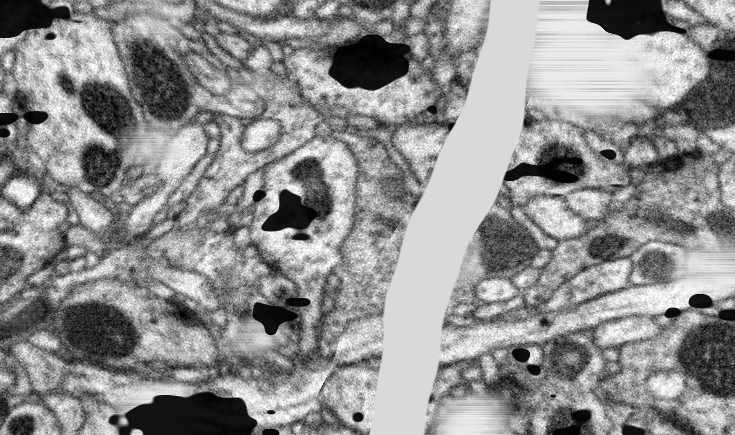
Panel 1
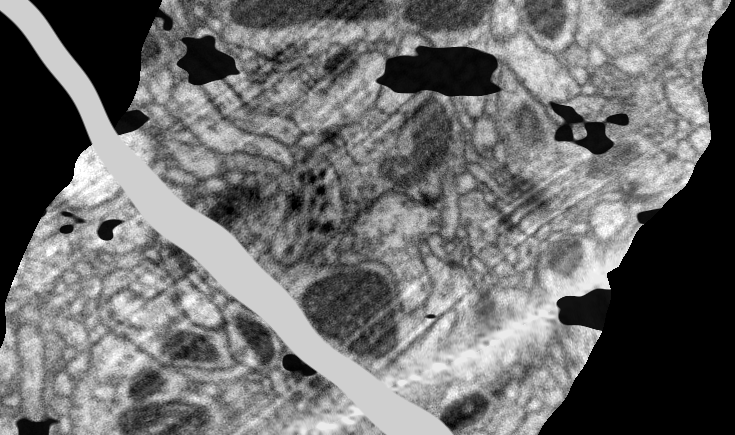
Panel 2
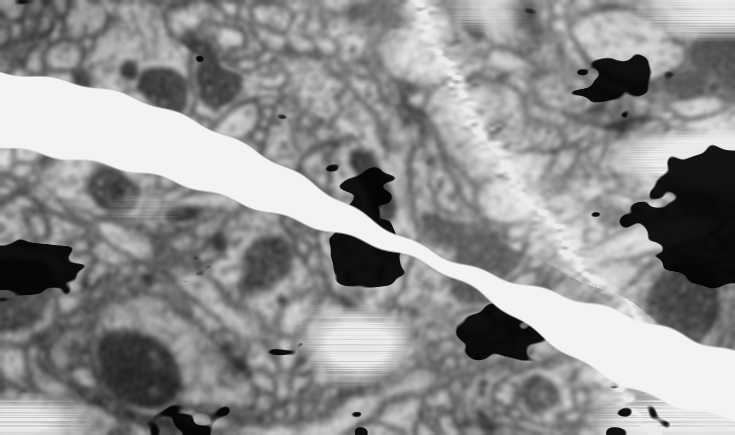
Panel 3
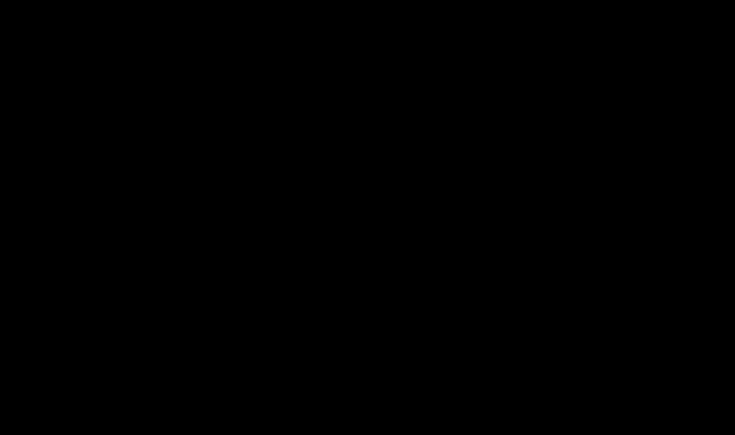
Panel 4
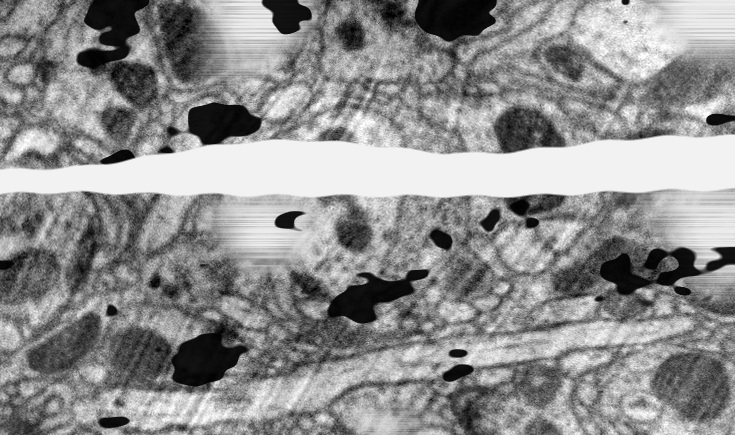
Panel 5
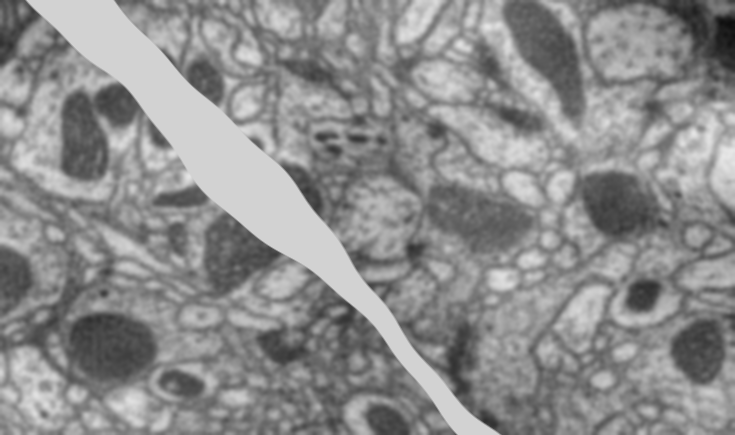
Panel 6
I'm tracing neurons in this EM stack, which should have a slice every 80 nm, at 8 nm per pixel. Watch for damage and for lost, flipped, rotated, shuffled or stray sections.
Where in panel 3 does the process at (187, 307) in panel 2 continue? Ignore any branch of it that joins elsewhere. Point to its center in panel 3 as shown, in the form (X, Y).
(237, 125)

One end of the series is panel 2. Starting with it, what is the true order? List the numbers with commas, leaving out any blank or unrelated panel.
2, 6, 3, 1, 5

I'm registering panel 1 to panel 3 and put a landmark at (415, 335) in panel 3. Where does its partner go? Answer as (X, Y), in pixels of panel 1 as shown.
(377, 284)

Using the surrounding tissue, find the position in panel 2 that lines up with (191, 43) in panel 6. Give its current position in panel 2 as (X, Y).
(127, 339)

